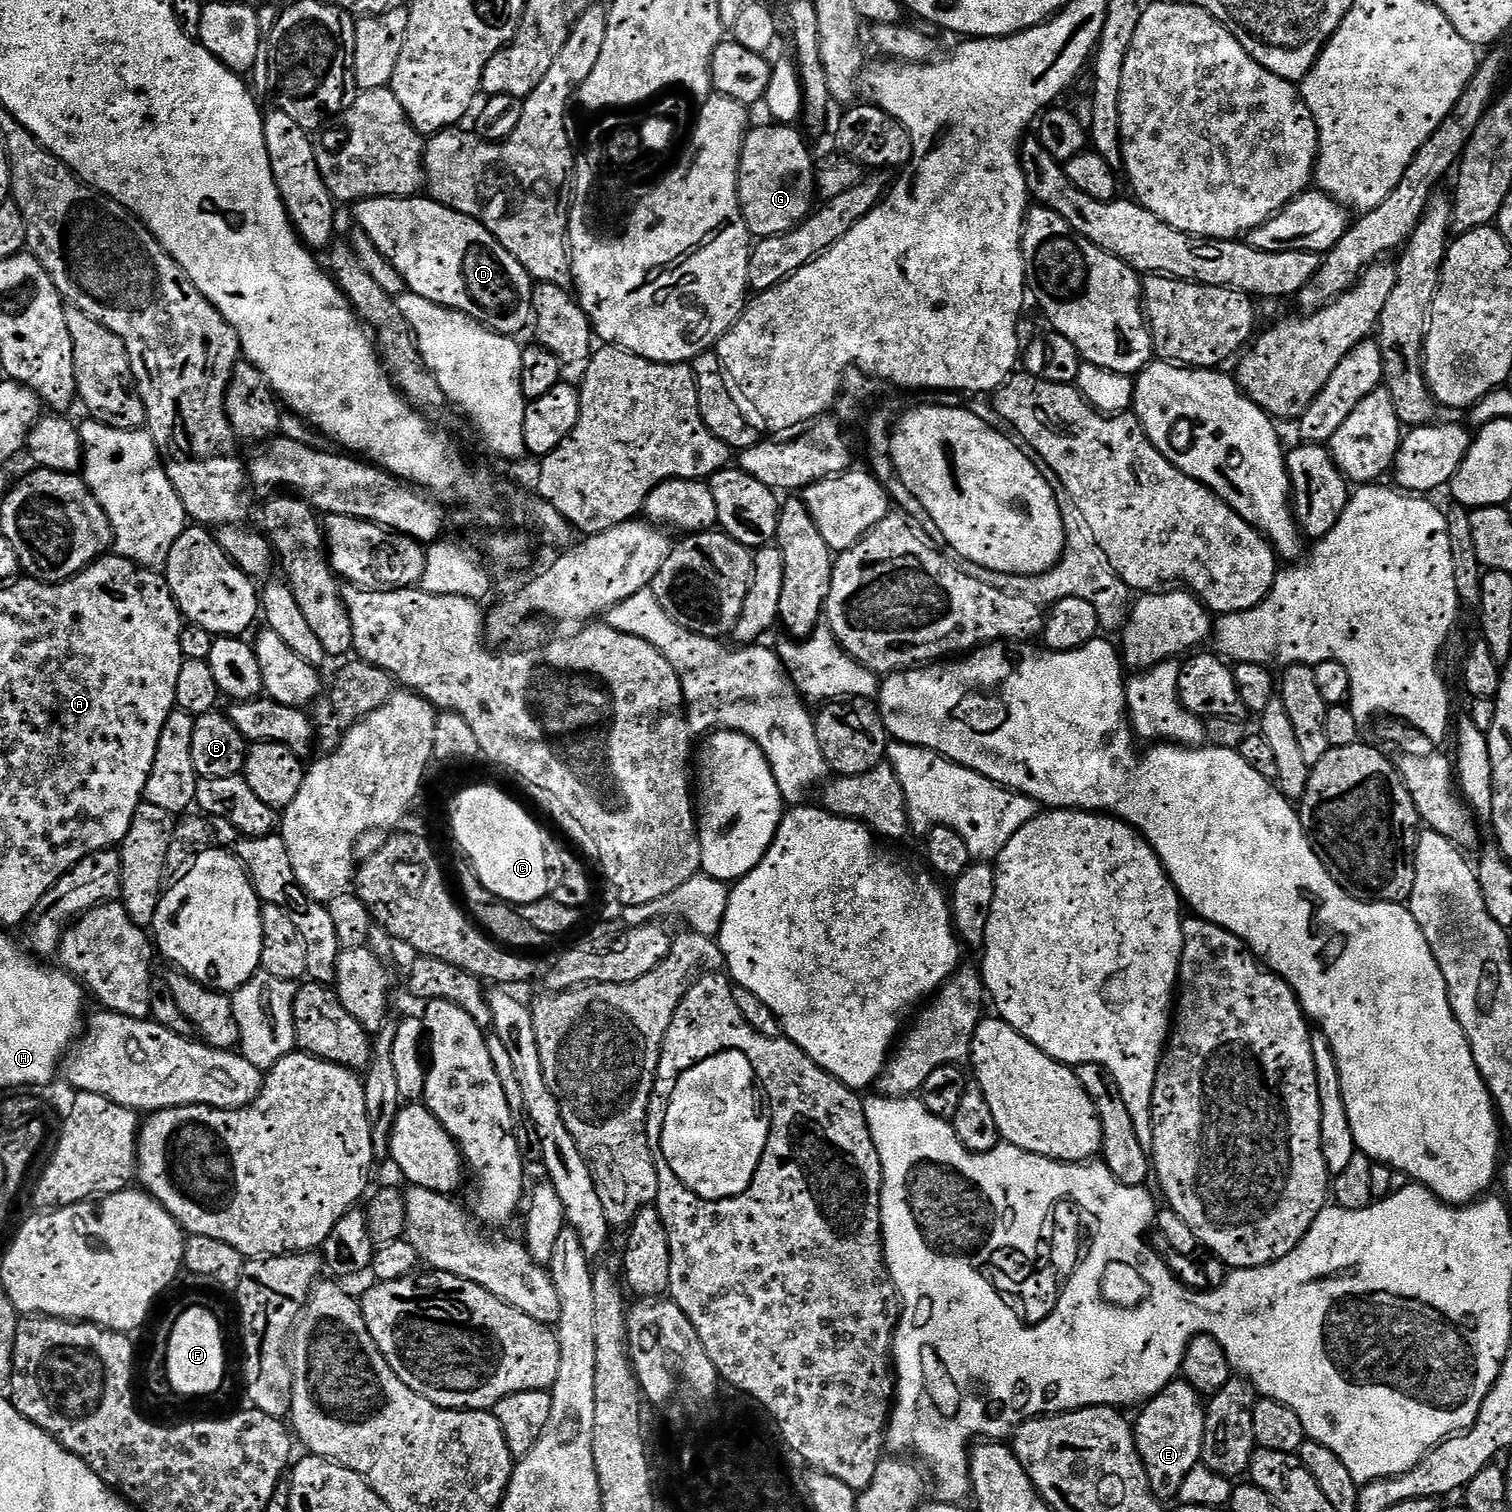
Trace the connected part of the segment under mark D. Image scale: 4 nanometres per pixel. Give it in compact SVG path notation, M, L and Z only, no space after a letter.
M417 194L415 196L374 196L371 200L362 200L355 205L356 220L360 223L362 231L368 235L368 240L375 251L380 252L391 264L394 270L398 270L398 274L404 280L405 289L414 294L418 294L422 298L426 298L430 302L442 305L443 308L453 308L455 312L464 312L467 316L474 320L480 321L485 328L491 332L500 332L503 336L515 337L516 332L520 332L524 327L529 327L530 321L533 319L532 315L532 289L534 281L528 272L522 266L522 262L518 262L518 258L514 258L514 254L510 254L510 250L506 250L496 241L494 234L490 234L490 230L486 230L486 226L475 220L472 216L467 216L461 212L456 212L452 208L448 208L444 204L439 204L436 200L425 198L423 195Z

